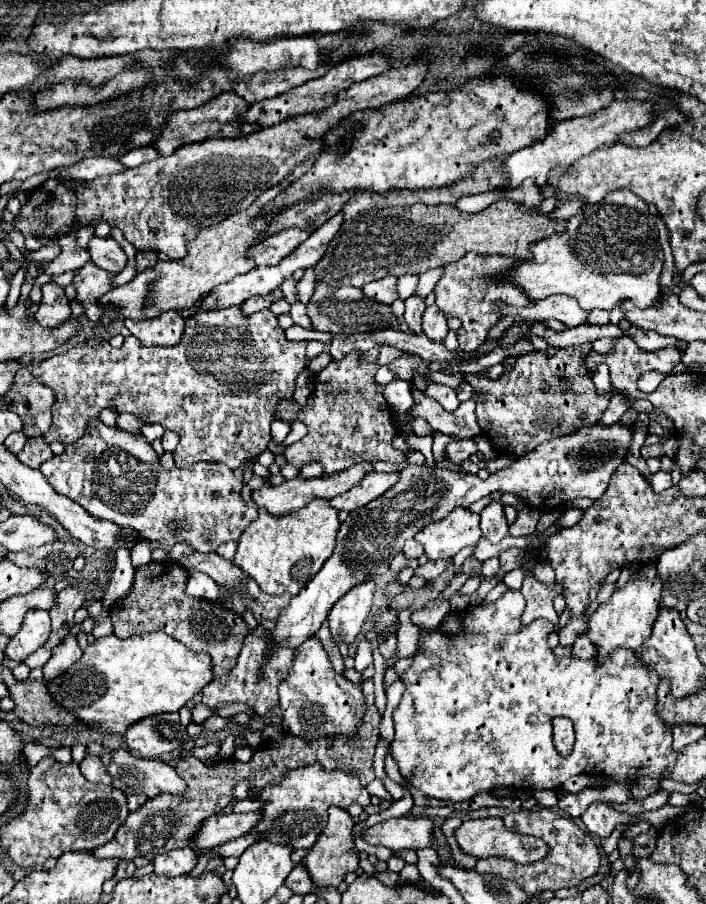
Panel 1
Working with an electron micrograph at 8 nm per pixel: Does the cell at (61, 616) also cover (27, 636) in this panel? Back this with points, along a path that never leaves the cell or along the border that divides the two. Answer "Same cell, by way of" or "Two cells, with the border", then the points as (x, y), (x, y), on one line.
Two cells, with the border (44, 646), (44, 643), (46, 643), (46, 641), (49, 639), (51, 633), (51, 615), (49, 610)

